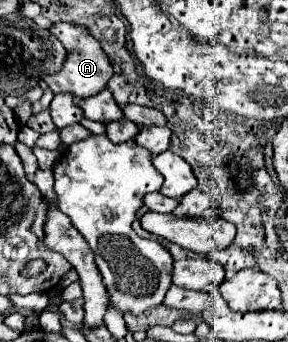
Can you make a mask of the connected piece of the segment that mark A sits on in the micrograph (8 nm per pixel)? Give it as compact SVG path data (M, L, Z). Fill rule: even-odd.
M54 23L50 27L50 33L64 45L68 55L66 55L62 69L58 73L46 77L46 85L54 93L72 93L76 97L89 97L102 91L106 87L106 83L110 81L110 77L114 75L114 71L112 71L110 59L102 51L100 43L84 27L74 25L74 23Z

